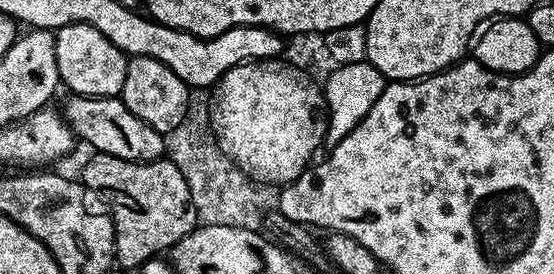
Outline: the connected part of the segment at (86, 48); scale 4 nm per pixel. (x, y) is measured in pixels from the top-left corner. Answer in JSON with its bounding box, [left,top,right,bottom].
[55,23,129,97]

